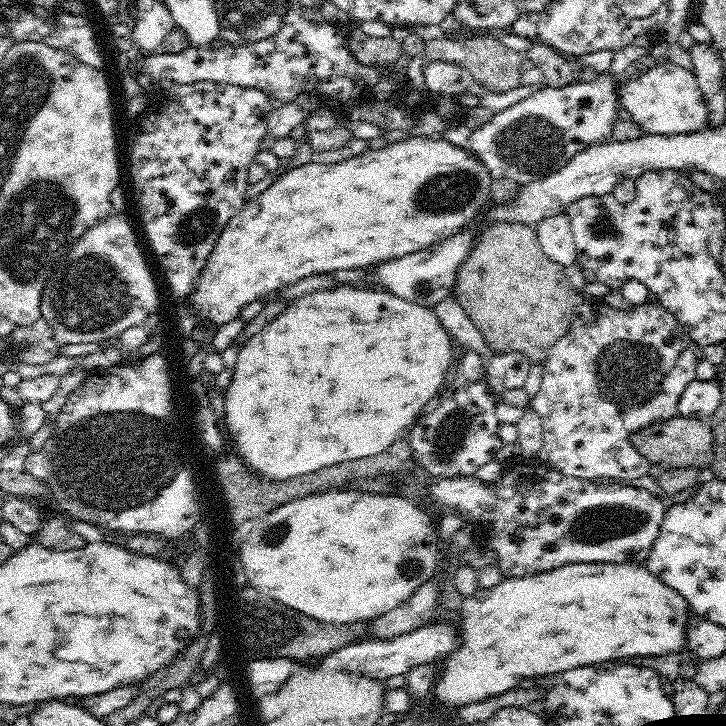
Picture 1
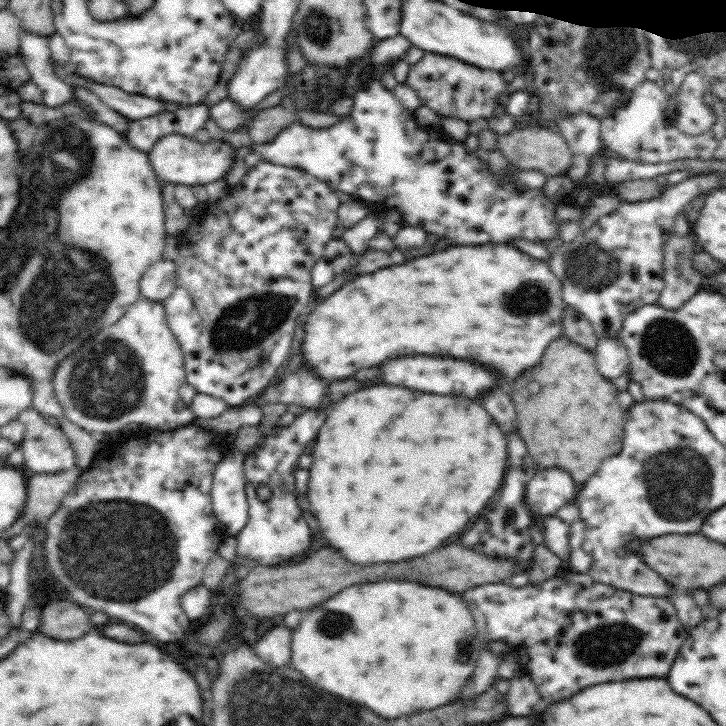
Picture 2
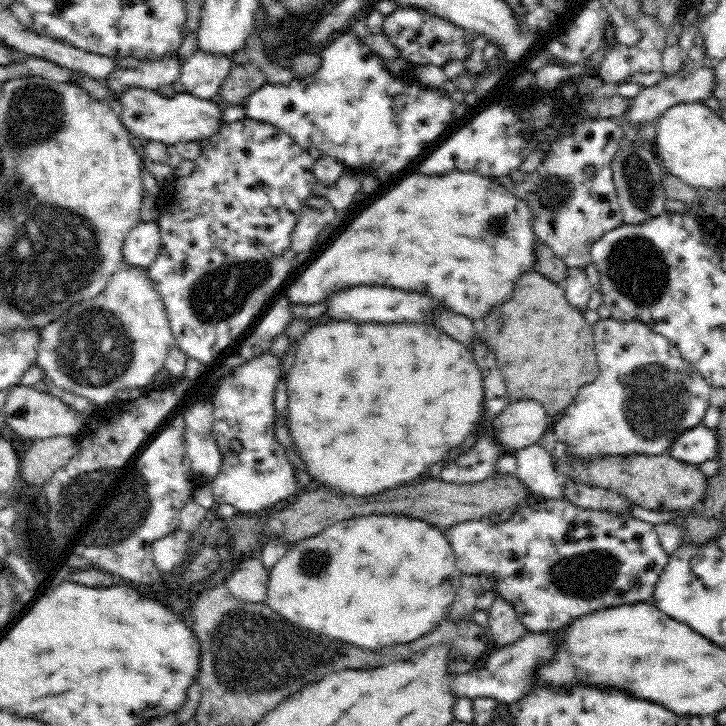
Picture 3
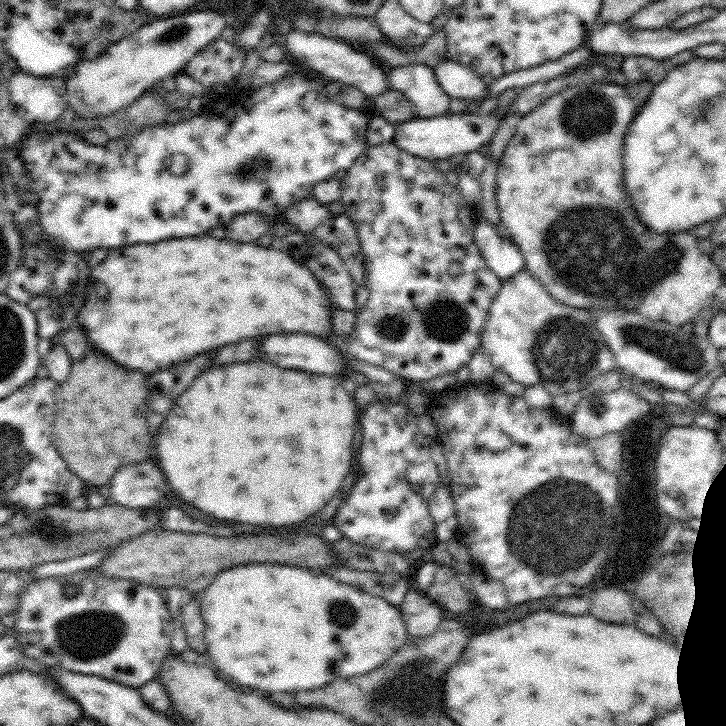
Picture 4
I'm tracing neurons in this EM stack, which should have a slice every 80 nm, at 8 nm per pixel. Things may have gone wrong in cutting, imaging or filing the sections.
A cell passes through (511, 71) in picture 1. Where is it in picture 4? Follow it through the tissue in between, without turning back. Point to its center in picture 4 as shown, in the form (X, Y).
(148, 111)

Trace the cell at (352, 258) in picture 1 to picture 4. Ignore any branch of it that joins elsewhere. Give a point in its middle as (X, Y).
(149, 307)

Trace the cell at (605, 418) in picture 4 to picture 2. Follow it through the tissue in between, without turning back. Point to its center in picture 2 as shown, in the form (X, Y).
(48, 451)

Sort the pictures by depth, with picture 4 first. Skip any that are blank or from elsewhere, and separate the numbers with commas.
4, 3, 2, 1

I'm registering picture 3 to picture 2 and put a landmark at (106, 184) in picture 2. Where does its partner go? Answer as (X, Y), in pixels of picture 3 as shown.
(74, 145)

